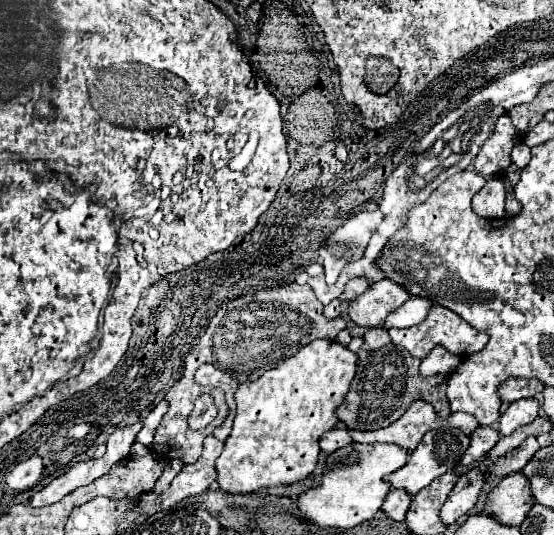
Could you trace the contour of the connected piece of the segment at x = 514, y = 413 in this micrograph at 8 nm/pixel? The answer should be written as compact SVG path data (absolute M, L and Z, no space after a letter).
M524 398L512 402L502 414L498 428L502 434L512 434L518 426L530 424L538 416L538 402L534 398Z

